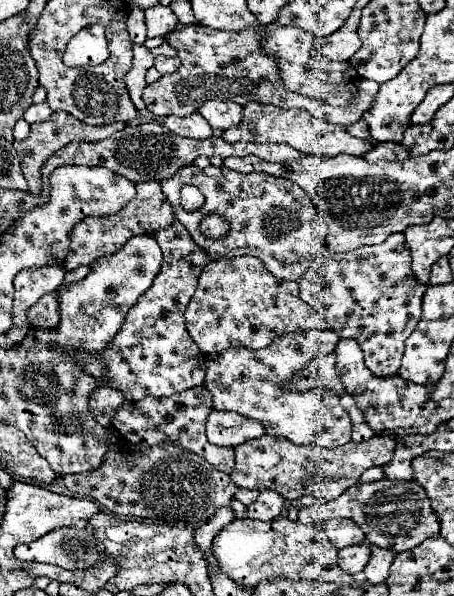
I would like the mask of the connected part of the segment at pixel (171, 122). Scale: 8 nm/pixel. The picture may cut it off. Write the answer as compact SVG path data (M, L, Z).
M193 113L187 117L167 117L163 123L171 133L179 135L179 137L193 137L193 139L207 139L213 135L211 125L203 119L203 115Z

